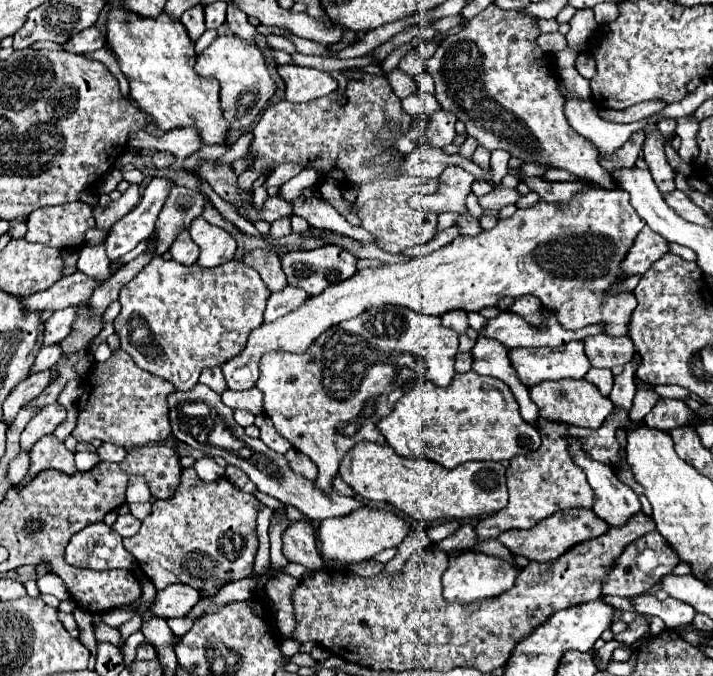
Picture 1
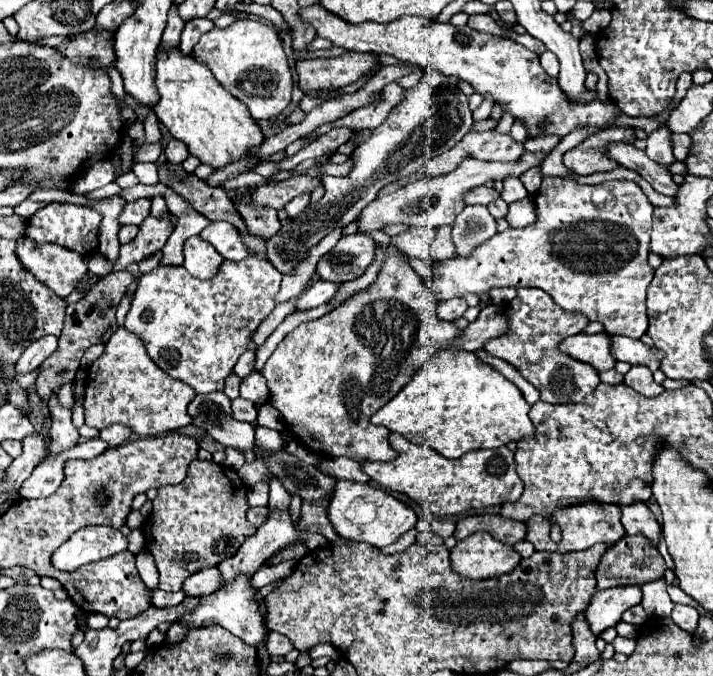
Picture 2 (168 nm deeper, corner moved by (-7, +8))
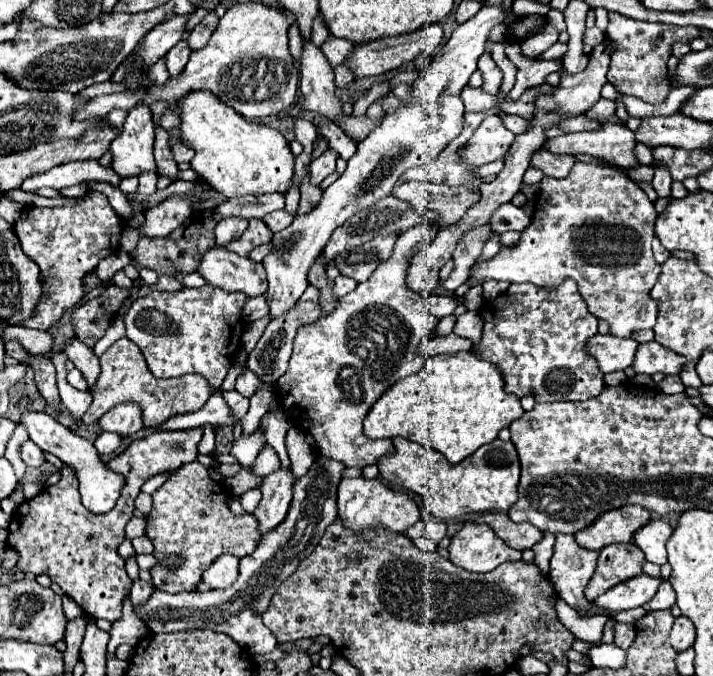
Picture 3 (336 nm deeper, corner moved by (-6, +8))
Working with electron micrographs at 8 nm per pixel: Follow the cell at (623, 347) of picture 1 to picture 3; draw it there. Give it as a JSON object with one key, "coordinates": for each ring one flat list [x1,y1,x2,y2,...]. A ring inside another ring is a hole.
{"coordinates":[[659,342,639,344,631,364,631,368,637,374,649,374,649,376,655,372,679,374,679,366,683,366,683,358,679,358,679,354,667,350]]}

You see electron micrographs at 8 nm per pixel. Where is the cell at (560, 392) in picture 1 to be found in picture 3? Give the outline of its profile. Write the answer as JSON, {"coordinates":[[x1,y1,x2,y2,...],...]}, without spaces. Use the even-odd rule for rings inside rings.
{"coordinates":[[565,280,555,290,543,290,531,284,511,284,507,292,497,296,493,302,485,302,479,314,485,318,485,326,481,344,479,348,473,348,473,352,483,360,493,362,501,370,505,388,509,392,517,394,519,398,533,394,537,402,561,402,589,400,603,390,603,372,595,366,595,360,583,350,583,342,591,338,591,334,597,334,597,318,589,314,581,294,577,292,575,282]]}

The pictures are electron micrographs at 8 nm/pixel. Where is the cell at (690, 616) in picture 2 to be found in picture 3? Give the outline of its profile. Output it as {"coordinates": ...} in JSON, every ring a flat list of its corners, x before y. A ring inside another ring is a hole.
{"coordinates":[[683,616,675,618,673,630,671,630,671,646,677,652,681,652,681,650,687,650,693,642,695,642,695,626,693,626,693,622,683,618]]}

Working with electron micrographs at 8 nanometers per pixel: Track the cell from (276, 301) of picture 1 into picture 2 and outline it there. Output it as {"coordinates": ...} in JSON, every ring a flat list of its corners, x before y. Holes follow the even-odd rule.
{"coordinates":[[322,280,318,284,314,284,310,290,306,290,298,300,296,300,296,310,300,308,316,308,324,302,328,302,336,292,338,292,340,284,334,284,334,282,328,282,328,280]]}

